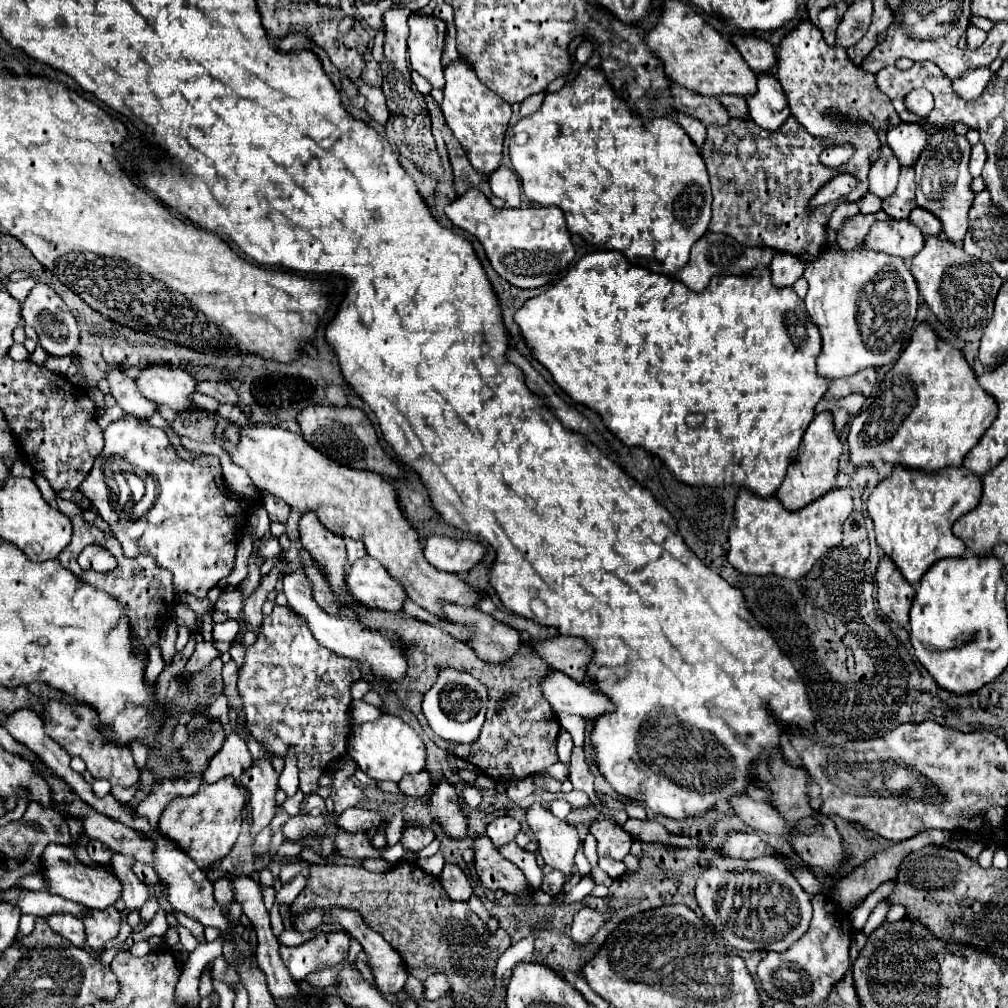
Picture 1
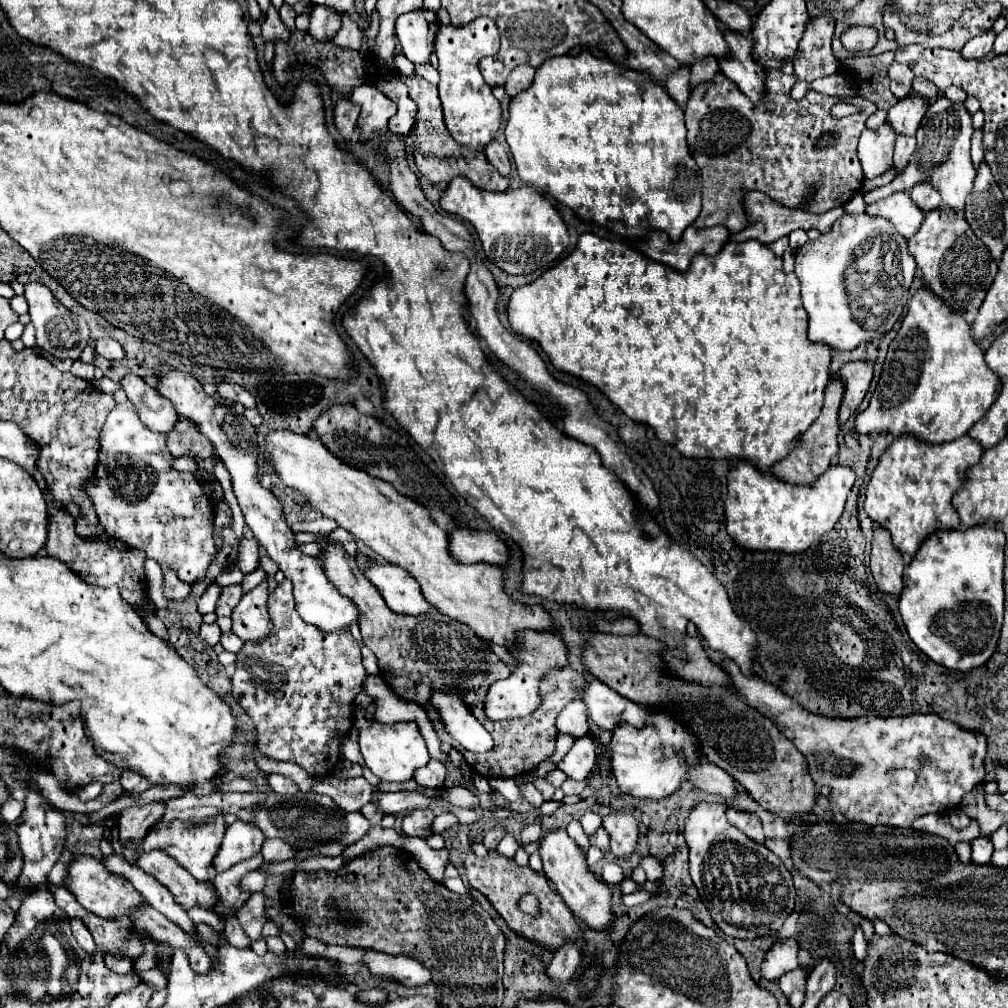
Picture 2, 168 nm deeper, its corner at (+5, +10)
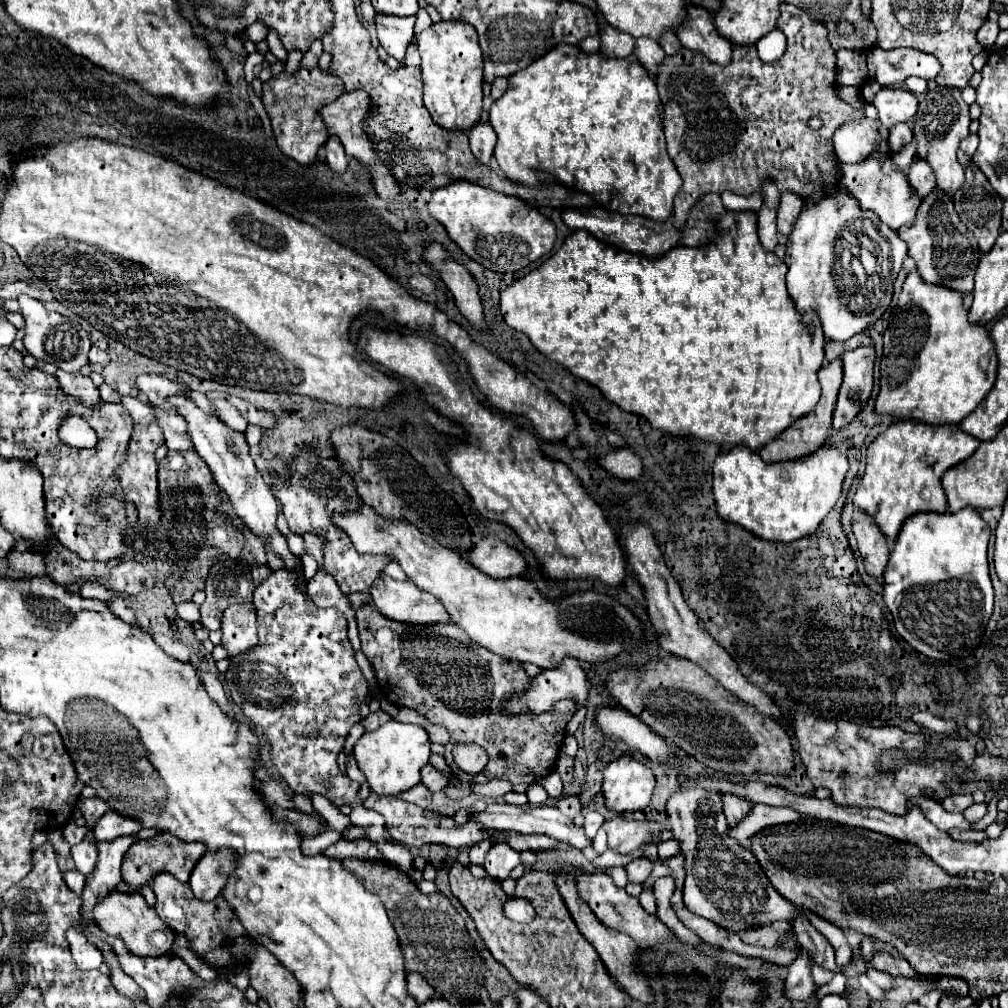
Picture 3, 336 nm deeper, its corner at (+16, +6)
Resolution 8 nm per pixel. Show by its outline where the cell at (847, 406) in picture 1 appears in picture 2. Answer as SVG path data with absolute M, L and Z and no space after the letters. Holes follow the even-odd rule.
M855 360L847 362L843 370L839 370L837 376L841 376L845 384L845 396L839 410L839 424L845 424L863 402L873 380L873 364L875 364L873 360L861 360L861 362Z

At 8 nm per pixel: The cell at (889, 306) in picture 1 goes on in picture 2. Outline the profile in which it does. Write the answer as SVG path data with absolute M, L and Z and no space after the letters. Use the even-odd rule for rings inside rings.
M863 212L863 214L843 214L839 220L835 220L835 224L831 226L831 230L827 234L821 234L817 240L809 240L803 247L799 248L795 253L794 272L801 282L801 302L803 302L803 308L807 312L807 318L809 318L809 328L807 328L809 338L813 342L825 342L833 350L851 350L859 342L883 338L893 328L893 324L899 320L899 316L903 314L903 308L909 300L909 286L911 286L911 280L915 276L915 260L911 258L911 254L907 250L907 240L893 228L893 224L889 220L875 218L875 216L869 216Z

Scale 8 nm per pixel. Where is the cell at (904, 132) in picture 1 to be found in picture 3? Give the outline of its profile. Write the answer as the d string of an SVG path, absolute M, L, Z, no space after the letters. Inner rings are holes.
M882 88L874 102L880 114L880 122L886 128L892 128L898 122L908 122L918 110L918 98L902 88Z

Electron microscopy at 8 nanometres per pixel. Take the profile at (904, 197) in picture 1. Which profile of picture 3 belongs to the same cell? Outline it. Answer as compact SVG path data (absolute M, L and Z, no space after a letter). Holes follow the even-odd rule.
M896 124L890 128L890 138L888 138L890 154L898 154L910 142L912 142L912 128L908 124Z

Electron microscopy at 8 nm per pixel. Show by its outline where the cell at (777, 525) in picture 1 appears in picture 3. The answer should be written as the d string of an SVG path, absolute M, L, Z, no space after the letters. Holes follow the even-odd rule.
M734 446L730 450L724 450L714 462L712 492L716 500L716 512L724 522L738 524L750 534L756 534L758 538L768 538L770 542L794 542L806 538L808 534L814 534L820 528L822 520L830 514L830 510L834 508L834 504L842 494L842 482L846 470L848 470L846 456L830 446L822 446L812 456L806 456L802 460L780 464L764 464L758 452L752 452L746 446Z

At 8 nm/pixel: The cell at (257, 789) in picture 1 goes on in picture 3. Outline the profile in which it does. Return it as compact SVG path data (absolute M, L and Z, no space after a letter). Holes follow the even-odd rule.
M208 850L190 876L190 886L200 900L214 900L224 888L224 878L232 874L232 850Z

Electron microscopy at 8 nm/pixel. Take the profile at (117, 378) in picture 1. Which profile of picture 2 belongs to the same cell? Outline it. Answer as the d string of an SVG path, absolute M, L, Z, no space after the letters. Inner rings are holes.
M127 374L121 380L121 386L123 386L127 398L139 410L139 416L143 418L143 422L147 426L151 426L151 430L167 434L175 428L175 424L179 420L177 410L173 408L173 404L167 398L163 398L143 378L139 378L135 374Z

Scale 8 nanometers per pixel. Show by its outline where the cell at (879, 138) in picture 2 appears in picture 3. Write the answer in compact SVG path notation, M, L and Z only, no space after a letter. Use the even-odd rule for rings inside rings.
M862 118L836 130L834 148L840 162L860 164L864 158L872 158L872 152L884 140L888 140L888 128L884 128L878 120Z

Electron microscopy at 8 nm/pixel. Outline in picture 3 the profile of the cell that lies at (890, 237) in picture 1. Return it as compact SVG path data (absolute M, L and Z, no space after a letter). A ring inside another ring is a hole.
M882 142L878 146L878 150L872 154L872 158L868 158L866 162L862 164L854 164L854 166L848 166L848 164L842 164L840 170L842 170L842 178L840 182L844 186L848 186L848 190L854 194L854 198L860 202L860 208L862 210L872 210L878 214L878 218L888 224L894 232L900 230L900 226L908 224L914 220L916 216L916 210L920 206L920 198L912 192L906 176L894 168L892 160L890 160L890 154L888 154L888 146L886 142Z

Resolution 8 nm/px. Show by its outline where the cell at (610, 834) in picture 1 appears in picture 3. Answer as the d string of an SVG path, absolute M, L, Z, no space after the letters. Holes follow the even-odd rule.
M626 818L604 820L602 828L608 834L608 846L620 854L632 854L642 844L650 842L652 832L660 830L656 822L636 822Z

